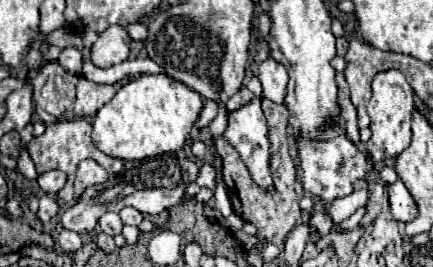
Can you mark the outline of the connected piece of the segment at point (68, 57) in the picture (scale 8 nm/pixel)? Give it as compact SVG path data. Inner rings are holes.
M65 48L57 60L67 72L71 74L81 74L81 66L83 66L83 56L77 48Z

